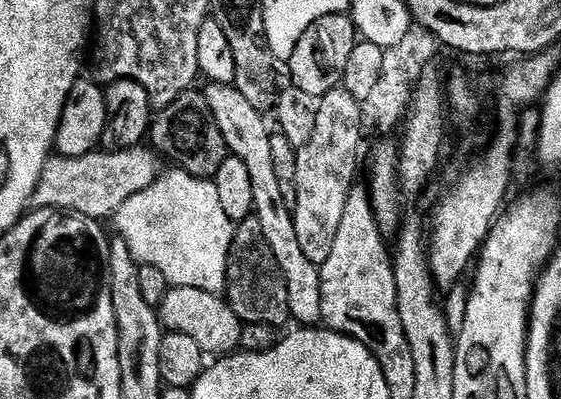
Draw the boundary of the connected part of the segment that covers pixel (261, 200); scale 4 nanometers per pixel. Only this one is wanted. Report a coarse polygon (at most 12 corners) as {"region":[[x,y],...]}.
{"region":[[232,84],[205,94],[248,169],[253,218],[281,265],[291,318],[323,317],[319,267],[301,253],[264,112]]}

